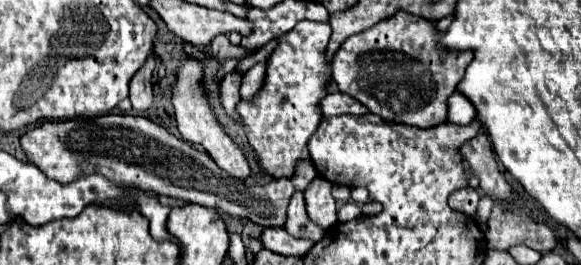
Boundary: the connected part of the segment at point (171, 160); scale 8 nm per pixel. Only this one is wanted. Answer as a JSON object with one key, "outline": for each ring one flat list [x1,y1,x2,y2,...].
{"outline":[[116,113,44,123,22,137,22,149,30,163,46,173,46,177,60,183,74,181,82,173,102,173,114,183,138,185,154,195,214,207,226,215,248,219,264,229,284,227,292,193,304,192,318,173,310,161,300,161,291,178,272,179,266,185,250,185,230,177,208,153,194,149,190,143,174,137,150,119]]}

